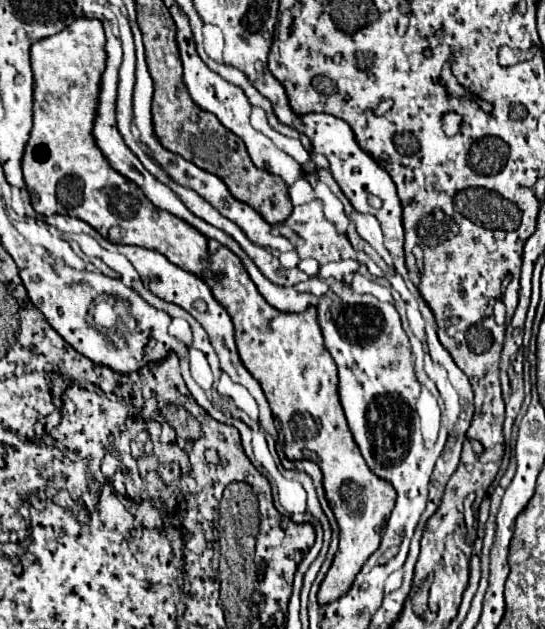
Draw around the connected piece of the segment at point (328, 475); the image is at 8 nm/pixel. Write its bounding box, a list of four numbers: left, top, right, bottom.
[23,18,395,604]

